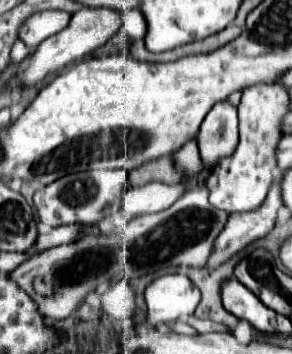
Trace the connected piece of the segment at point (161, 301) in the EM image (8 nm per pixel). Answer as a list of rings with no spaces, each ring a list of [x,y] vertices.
[[[178,273],[154,279],[144,295],[148,307],[146,323],[154,327],[168,327],[178,317],[192,315],[200,301],[200,291],[188,277]]]

